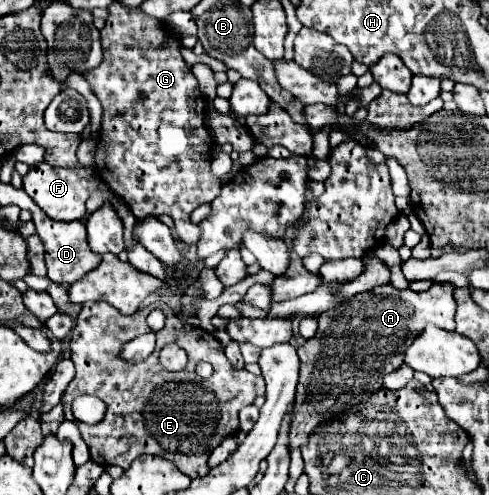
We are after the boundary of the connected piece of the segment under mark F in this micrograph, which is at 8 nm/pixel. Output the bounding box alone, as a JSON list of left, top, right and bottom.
[22,162,98,220]

